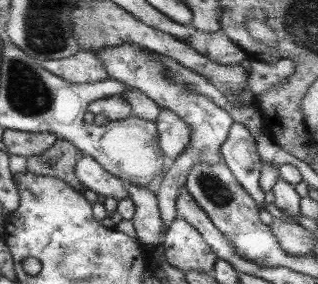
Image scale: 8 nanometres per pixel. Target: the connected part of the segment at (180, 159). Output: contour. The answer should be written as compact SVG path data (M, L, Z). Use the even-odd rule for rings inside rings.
M127 42L118 46L99 48L94 53L102 61L110 78L139 88L161 107L174 111L174 114L177 114L178 118L184 119L189 126L192 140L176 158L168 160L168 168L165 173L156 177L151 185L152 191L156 192L159 199L162 220L167 225L166 228L170 228L170 224L178 218L176 208L178 188L185 185L186 175L194 165L201 162L214 164L221 160L220 148L228 136L229 126L233 124L234 119L224 107L218 106L207 97L170 83L166 73L164 73L166 65L161 61L161 55L153 50L148 50L145 46Z

